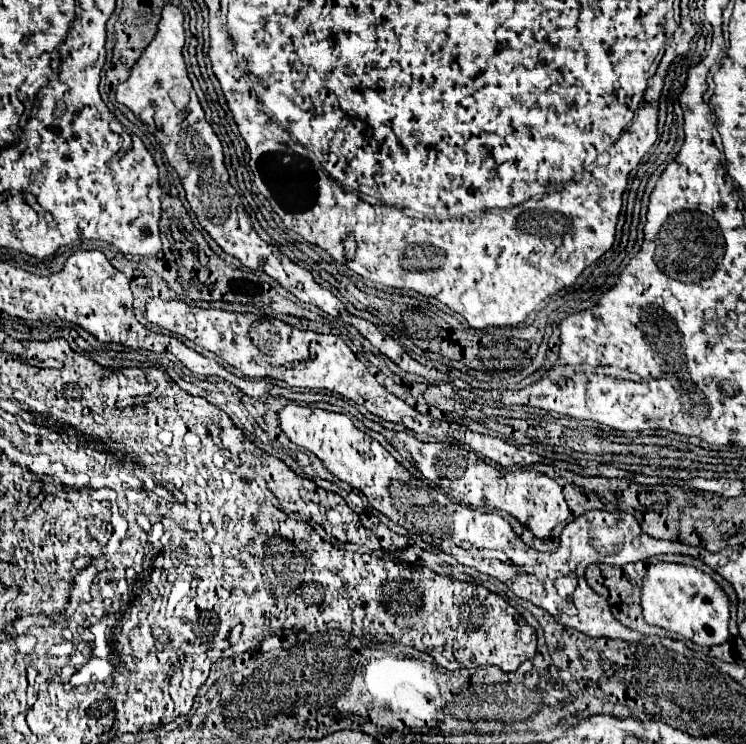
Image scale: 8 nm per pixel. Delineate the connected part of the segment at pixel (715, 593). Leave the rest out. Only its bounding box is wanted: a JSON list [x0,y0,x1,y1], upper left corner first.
[642,562,730,646]

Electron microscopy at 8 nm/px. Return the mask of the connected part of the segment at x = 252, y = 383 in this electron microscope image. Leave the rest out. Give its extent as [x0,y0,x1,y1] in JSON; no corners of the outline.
[228,376,270,398]

